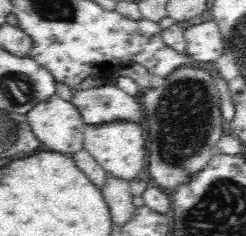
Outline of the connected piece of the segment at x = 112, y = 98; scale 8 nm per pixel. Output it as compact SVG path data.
M105 84L89 90L76 90L72 100L81 111L86 125L111 122L144 125L143 104L117 85Z

